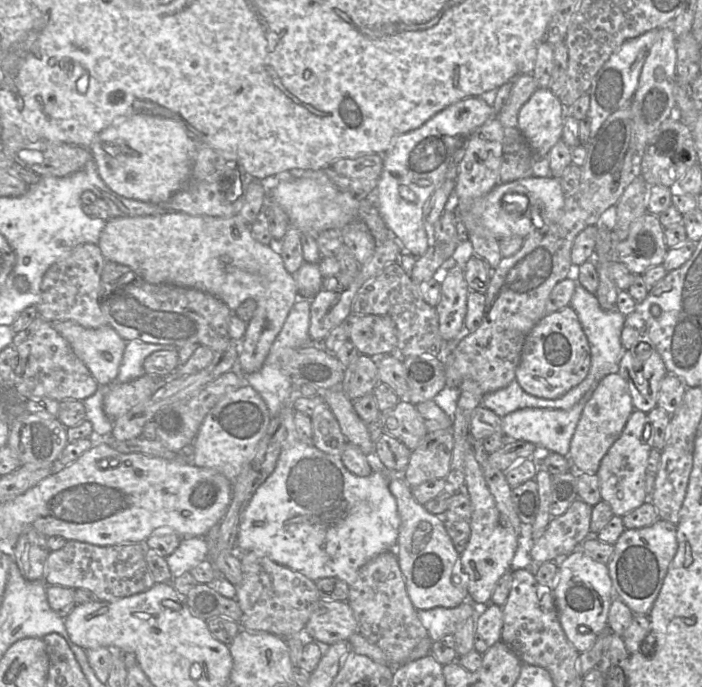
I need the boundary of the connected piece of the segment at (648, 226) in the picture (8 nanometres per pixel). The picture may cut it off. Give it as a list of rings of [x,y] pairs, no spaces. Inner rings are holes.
[[[646,213],[631,224],[624,240],[612,243],[612,261],[641,276],[649,268],[663,264],[668,249],[658,217]]]

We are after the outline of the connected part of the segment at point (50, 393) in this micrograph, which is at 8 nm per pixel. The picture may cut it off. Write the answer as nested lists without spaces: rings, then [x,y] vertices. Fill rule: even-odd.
[[[39,316],[15,334],[12,345],[18,353],[12,385],[25,400],[50,398],[58,402],[67,399],[83,401],[97,391],[99,384],[75,355],[68,341],[51,323]]]

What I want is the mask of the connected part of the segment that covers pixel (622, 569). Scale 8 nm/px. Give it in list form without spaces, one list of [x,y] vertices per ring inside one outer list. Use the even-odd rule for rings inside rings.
[[[658,518],[650,526],[625,529],[614,544],[614,552],[607,564],[614,596],[619,597],[634,614],[649,615],[677,552],[676,534],[677,525]]]

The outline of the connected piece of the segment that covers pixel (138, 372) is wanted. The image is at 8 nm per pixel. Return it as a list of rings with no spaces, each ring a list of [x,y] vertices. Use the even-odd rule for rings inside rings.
[[[137,339],[126,342],[119,372],[113,383],[130,382],[145,375],[144,360],[152,353],[161,350],[177,351],[178,348],[172,345],[146,343]]]

